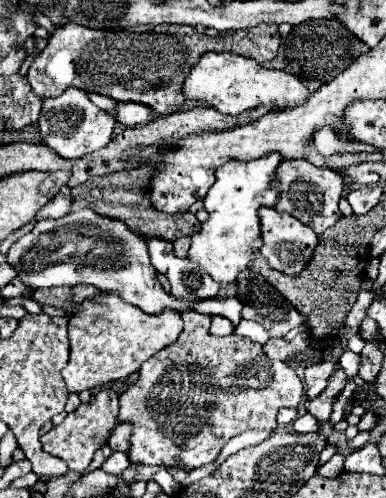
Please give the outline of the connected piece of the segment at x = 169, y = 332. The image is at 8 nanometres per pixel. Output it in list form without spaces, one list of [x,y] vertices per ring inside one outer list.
[[[100,294],[100,298],[88,298],[80,308],[80,314],[68,318],[70,360],[62,370],[62,378],[68,392],[82,392],[126,378],[136,372],[142,362],[172,344],[182,332],[182,314],[178,310],[162,310],[160,314],[144,314],[140,308],[126,304],[118,296]]]

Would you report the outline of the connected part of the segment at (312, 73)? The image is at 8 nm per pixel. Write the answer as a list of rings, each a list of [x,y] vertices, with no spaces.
[[[308,20],[302,22],[300,26],[294,26],[292,32],[286,36],[286,40],[282,40],[282,50],[280,56],[276,56],[268,68],[280,68],[288,74],[294,74],[298,78],[306,78],[306,80],[316,80],[320,78],[322,82],[330,82],[332,78],[336,78],[342,70],[346,70],[360,54],[366,54],[370,48],[360,42],[344,24],[340,24],[338,20]]]

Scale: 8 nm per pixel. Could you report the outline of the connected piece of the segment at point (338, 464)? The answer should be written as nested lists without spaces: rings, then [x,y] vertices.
[[[336,452],[326,464],[322,464],[320,468],[318,468],[320,472],[320,476],[324,476],[324,478],[336,478],[342,470],[344,470],[344,456],[340,454],[340,452]]]

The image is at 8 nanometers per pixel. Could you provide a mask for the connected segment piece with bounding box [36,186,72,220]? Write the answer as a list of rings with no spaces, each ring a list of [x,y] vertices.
[[[64,186],[64,188],[52,198],[52,202],[48,202],[48,204],[36,214],[36,220],[60,218],[60,216],[68,214],[70,210],[72,210],[72,194],[70,194],[70,188]]]

